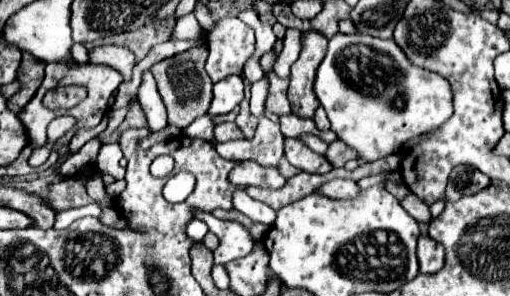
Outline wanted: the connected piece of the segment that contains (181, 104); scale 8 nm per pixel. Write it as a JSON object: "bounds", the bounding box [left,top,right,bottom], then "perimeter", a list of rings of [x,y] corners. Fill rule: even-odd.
{"bounds":[150,47,212,131],"perimeter":[[[196,47],[190,51],[184,51],[180,55],[174,55],[170,59],[164,59],[156,63],[150,71],[158,83],[158,93],[168,109],[168,123],[184,131],[196,117],[204,115],[212,101],[212,81],[204,71],[208,51],[204,47]]]}

